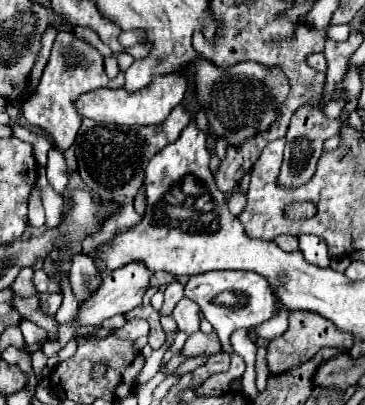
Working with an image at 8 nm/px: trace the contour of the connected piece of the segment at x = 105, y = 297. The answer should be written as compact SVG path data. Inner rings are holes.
M124 264L120 268L116 268L116 272L108 272L108 276L104 276L102 286L98 288L96 294L92 294L92 298L84 304L80 304L80 314L78 314L78 322L84 324L102 324L102 320L112 318L116 314L126 314L132 308L138 308L144 300L144 294L148 290L152 272L148 272L148 268L144 268L144 264Z

